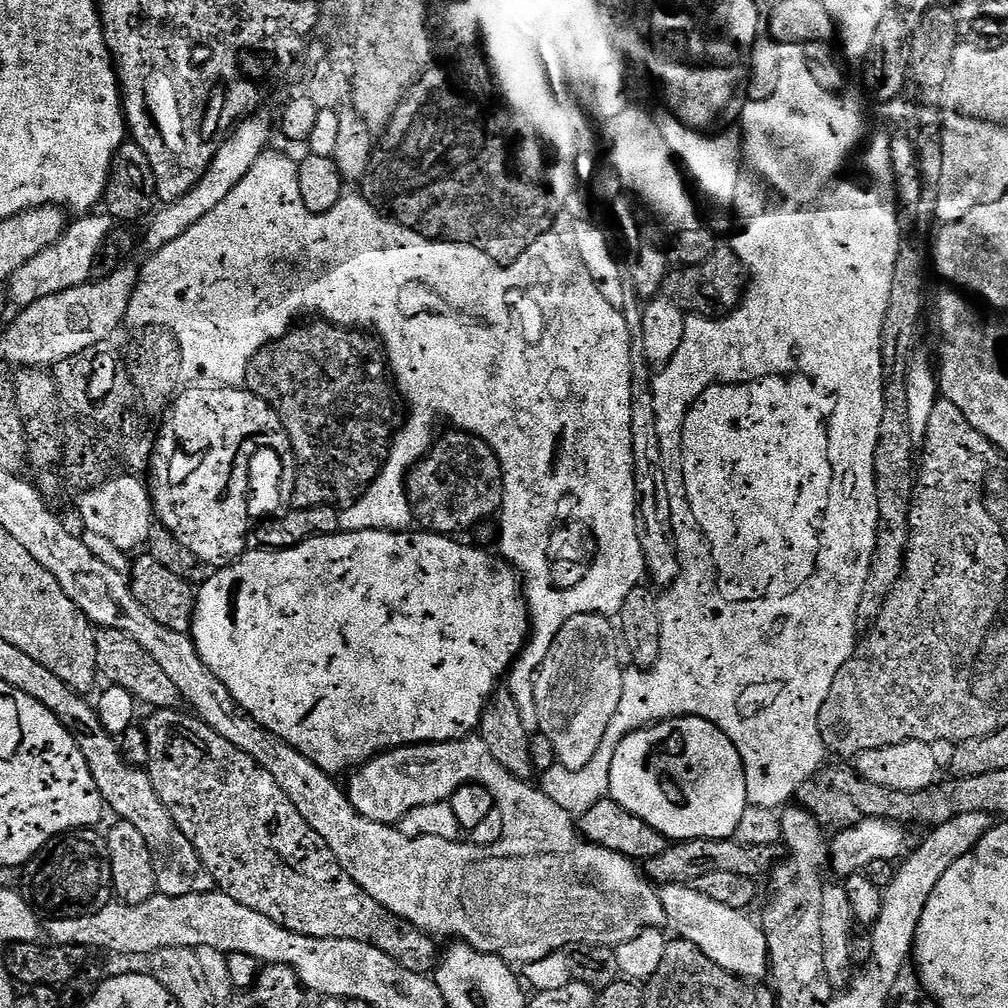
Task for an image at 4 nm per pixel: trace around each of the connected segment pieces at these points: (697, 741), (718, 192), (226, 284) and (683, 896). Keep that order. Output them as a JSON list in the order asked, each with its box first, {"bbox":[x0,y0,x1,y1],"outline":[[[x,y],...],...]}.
[{"bbox":[610,716,749,841],"outline":[[[680,716],[677,720],[662,720],[648,728],[631,732],[614,750],[614,762],[610,766],[610,796],[630,814],[642,818],[654,830],[667,836],[669,841],[727,840],[735,837],[738,822],[749,808],[746,794],[746,774],[734,742],[706,718]]]},{"bbox":[658,110,742,209],"outline":[[[668,110],[659,113],[658,123],[666,146],[676,157],[687,179],[694,185],[695,191],[701,197],[704,195],[714,207],[731,209],[736,202],[742,175],[741,133],[720,132],[717,136],[708,136],[712,134],[688,127]]]},{"bbox":[126,155,642,709],"outline":[[[269,155],[263,161],[263,164],[254,170],[251,175],[242,178],[242,182],[238,182],[238,186],[230,192],[230,194],[222,202],[222,206],[218,206],[218,210],[210,210],[210,214],[206,214],[206,218],[202,218],[202,222],[198,222],[194,226],[190,226],[190,230],[186,230],[186,234],[182,234],[182,238],[174,238],[174,242],[170,242],[166,246],[162,246],[162,250],[151,253],[147,258],[148,262],[145,264],[144,269],[141,267],[138,272],[138,279],[136,287],[132,290],[132,297],[130,298],[130,306],[128,307],[128,315],[126,317],[127,327],[132,327],[132,330],[143,330],[153,326],[158,328],[166,328],[172,331],[176,336],[176,341],[180,347],[180,357],[182,358],[182,370],[180,371],[181,377],[188,382],[200,382],[205,376],[205,381],[211,382],[216,386],[223,386],[226,388],[238,388],[244,384],[246,378],[246,370],[250,366],[250,362],[254,358],[254,354],[258,354],[258,350],[262,350],[262,346],[266,346],[271,340],[280,340],[286,333],[293,331],[294,325],[301,318],[319,318],[327,320],[329,324],[338,324],[341,328],[355,328],[357,330],[371,329],[373,324],[375,335],[382,341],[382,347],[386,353],[389,369],[394,370],[394,384],[397,389],[402,393],[402,400],[412,407],[412,417],[408,421],[403,421],[402,430],[397,431],[390,454],[386,458],[386,462],[380,467],[378,478],[366,490],[366,494],[362,498],[358,498],[358,502],[354,502],[354,506],[343,509],[340,512],[340,531],[342,532],[361,532],[362,530],[382,530],[383,532],[403,532],[413,527],[414,521],[412,518],[412,507],[408,501],[408,486],[407,479],[408,473],[411,472],[412,467],[423,460],[428,455],[429,448],[434,443],[434,433],[437,431],[436,419],[441,416],[444,420],[449,420],[453,429],[461,432],[469,432],[472,436],[482,438],[494,450],[494,454],[500,463],[500,469],[504,475],[504,501],[500,504],[498,513],[498,521],[500,520],[500,552],[499,555],[518,573],[519,579],[522,581],[522,591],[524,599],[528,602],[528,618],[530,621],[530,631],[528,633],[528,641],[525,642],[524,648],[517,656],[511,668],[506,673],[506,686],[510,690],[510,694],[514,698],[514,703],[521,709],[526,704],[526,694],[531,694],[534,690],[534,682],[536,681],[536,672],[542,666],[542,662],[546,662],[546,654],[550,654],[550,646],[554,643],[554,638],[558,638],[558,630],[562,630],[562,626],[566,626],[566,622],[570,622],[570,618],[574,618],[578,614],[590,614],[591,612],[599,612],[601,614],[607,613],[608,600],[619,601],[624,588],[624,576],[616,568],[608,568],[608,564],[624,564],[628,560],[628,568],[632,572],[640,572],[642,568],[642,560],[640,555],[640,534],[638,528],[638,513],[636,510],[636,487],[634,486],[634,458],[632,457],[632,435],[630,434],[630,396],[631,396],[631,368],[630,368],[630,337],[629,331],[626,330],[626,322],[623,320],[623,314],[620,310],[610,306],[605,298],[602,298],[602,293],[594,286],[594,281],[590,276],[590,271],[583,266],[582,256],[578,252],[577,243],[574,240],[574,224],[575,219],[568,214],[562,214],[550,226],[550,230],[546,234],[542,234],[542,238],[538,238],[538,242],[534,242],[534,246],[530,246],[530,250],[526,250],[526,254],[522,254],[522,258],[518,258],[518,262],[513,264],[495,264],[486,254],[482,254],[482,250],[478,250],[474,246],[466,246],[465,244],[447,244],[444,240],[427,240],[422,234],[418,234],[414,230],[410,230],[406,226],[402,226],[398,221],[392,219],[391,216],[385,216],[379,208],[372,205],[372,201],[365,198],[363,195],[345,194],[338,202],[338,206],[334,206],[329,212],[312,212],[306,206],[306,202],[302,198],[302,190],[300,189],[300,167],[301,165],[295,160],[292,161],[288,156],[272,156]]]},{"bbox":[659,884,770,982],"outline":[[[665,884],[659,889],[664,919],[679,939],[690,942],[710,958],[722,970],[740,977],[745,982],[763,981],[770,972],[768,962],[768,943],[763,927],[748,917],[747,911],[730,910],[706,894],[698,894],[691,884]]]}]

